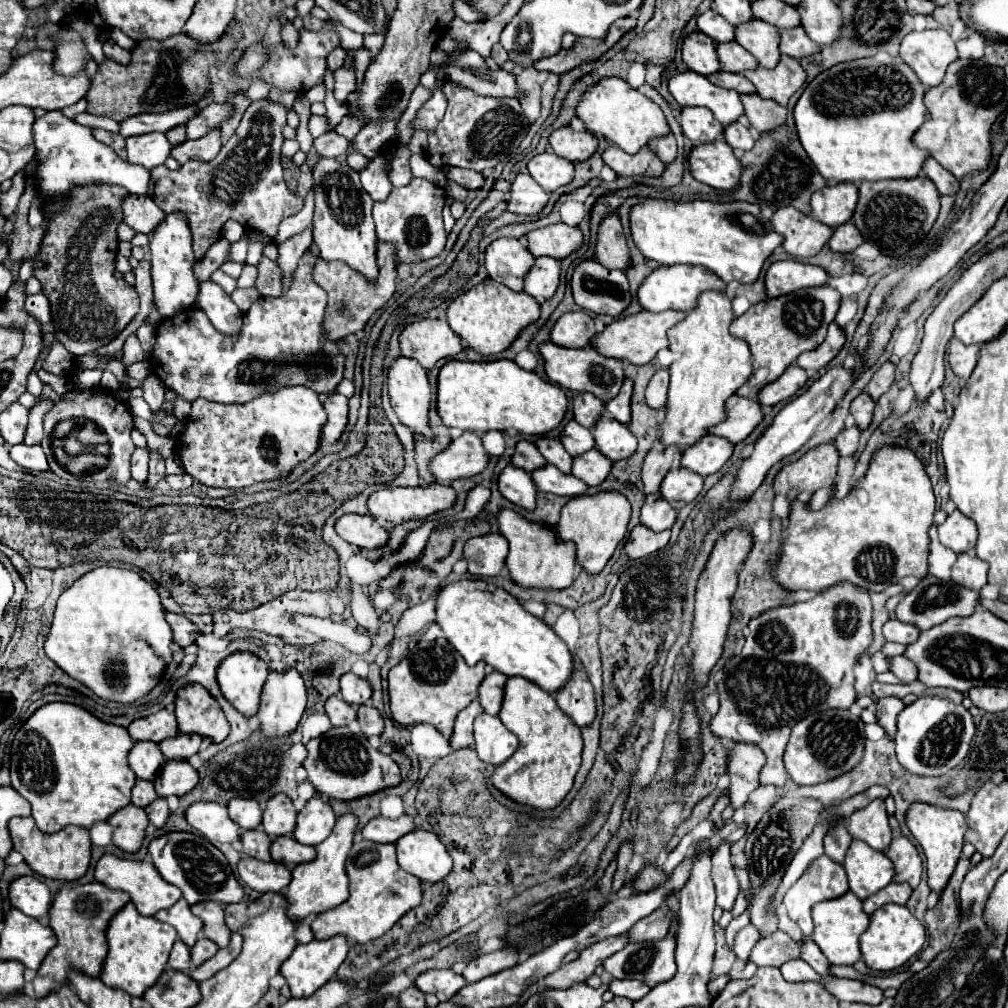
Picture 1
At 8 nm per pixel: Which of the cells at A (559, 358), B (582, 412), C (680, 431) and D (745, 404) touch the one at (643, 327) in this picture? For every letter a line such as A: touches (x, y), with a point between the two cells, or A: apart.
A: touches (607, 355)
B: apart
C: touches (671, 328)
D: apart

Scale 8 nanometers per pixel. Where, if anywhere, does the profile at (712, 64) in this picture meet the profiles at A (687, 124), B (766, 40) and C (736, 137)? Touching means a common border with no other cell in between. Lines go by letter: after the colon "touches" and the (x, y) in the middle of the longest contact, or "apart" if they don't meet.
A: apart
B: apart
C: apart

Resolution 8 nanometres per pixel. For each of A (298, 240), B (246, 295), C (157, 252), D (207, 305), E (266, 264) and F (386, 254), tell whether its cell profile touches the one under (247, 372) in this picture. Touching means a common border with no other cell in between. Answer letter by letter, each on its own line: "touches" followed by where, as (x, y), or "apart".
A: touches (293, 272)
B: touches (251, 305)
C: touches (178, 313)
D: touches (214, 327)
E: touches (272, 296)
F: touches (326, 303)

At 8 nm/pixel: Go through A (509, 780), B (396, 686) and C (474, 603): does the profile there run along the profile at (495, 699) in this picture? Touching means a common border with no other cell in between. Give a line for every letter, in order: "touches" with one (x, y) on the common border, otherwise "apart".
A: touches (503, 696)
B: touches (479, 686)
C: touches (501, 673)

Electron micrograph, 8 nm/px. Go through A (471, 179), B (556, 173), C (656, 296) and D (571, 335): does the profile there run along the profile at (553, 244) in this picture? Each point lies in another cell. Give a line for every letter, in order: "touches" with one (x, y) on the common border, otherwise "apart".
A: apart
B: apart
C: apart
D: apart

